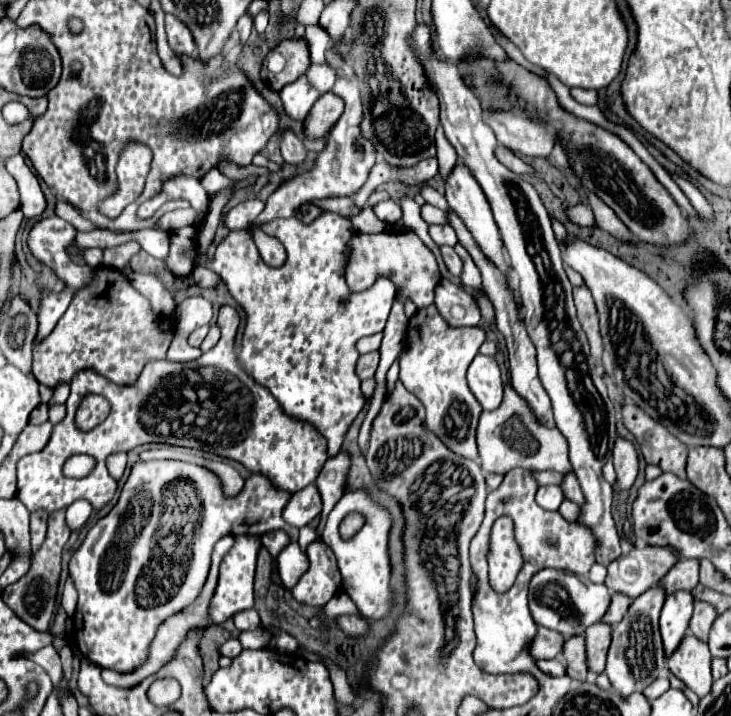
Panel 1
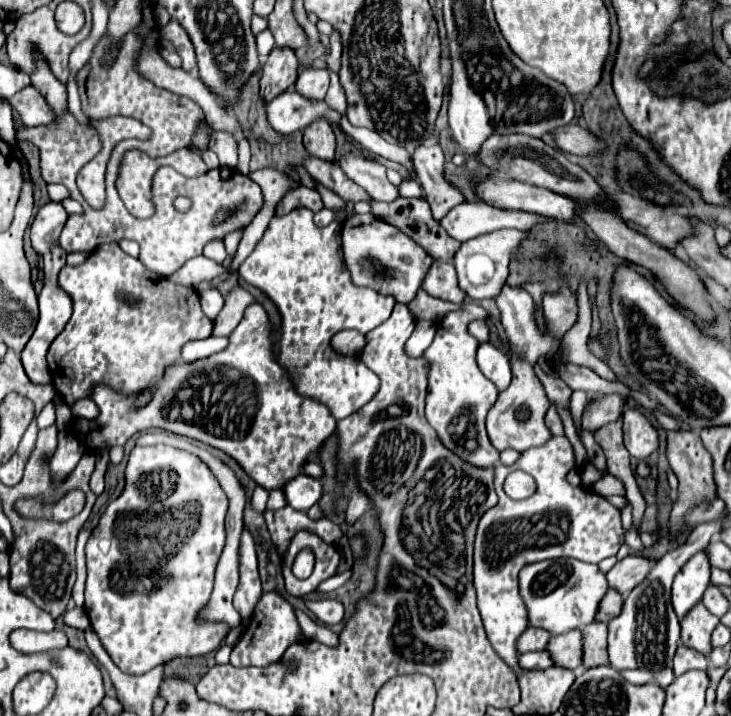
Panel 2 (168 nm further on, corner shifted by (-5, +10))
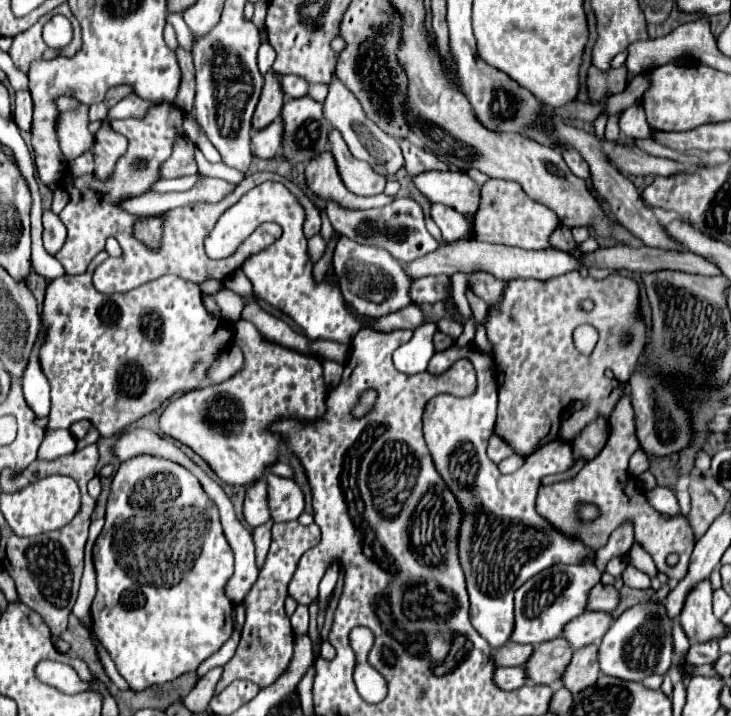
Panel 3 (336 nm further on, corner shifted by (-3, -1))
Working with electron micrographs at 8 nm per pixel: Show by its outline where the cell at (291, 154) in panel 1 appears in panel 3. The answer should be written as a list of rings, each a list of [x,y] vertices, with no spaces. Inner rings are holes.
[[[405,197],[405,199],[393,199],[389,205],[381,209],[365,209],[365,211],[347,211],[343,207],[335,207],[335,203],[327,205],[327,217],[337,233],[343,237],[349,237],[361,245],[375,245],[391,253],[399,263],[407,263],[411,259],[417,259],[421,255],[427,255],[439,247],[439,241],[435,241],[429,231],[425,229],[425,215],[421,207]]]

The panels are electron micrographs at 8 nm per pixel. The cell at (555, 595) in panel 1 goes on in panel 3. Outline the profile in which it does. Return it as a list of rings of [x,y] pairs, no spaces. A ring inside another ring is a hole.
[[[553,565],[515,591],[515,627],[511,633],[513,643],[539,645],[547,639],[555,639],[563,633],[565,623],[585,611],[587,591],[601,581],[601,571],[593,565]]]

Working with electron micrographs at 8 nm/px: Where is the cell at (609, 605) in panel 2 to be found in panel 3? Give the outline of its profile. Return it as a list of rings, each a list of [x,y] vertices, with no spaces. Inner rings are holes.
[[[585,611],[581,615],[577,615],[575,619],[571,619],[571,623],[567,623],[567,627],[563,629],[563,637],[569,641],[569,645],[573,647],[573,651],[601,639],[611,623],[611,615],[609,613],[593,613],[593,611]]]

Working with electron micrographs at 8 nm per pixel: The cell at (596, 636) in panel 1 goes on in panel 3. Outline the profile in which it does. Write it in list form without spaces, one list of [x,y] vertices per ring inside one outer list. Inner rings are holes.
[[[587,645],[573,655],[571,663],[567,665],[567,671],[561,677],[561,685],[571,693],[579,693],[591,687],[597,681],[597,677],[599,677],[597,645]]]

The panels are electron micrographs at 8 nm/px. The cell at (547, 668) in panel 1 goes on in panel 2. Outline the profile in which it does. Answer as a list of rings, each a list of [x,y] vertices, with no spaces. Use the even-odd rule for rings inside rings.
[[[547,650],[521,654],[521,668],[535,670],[535,668],[551,668],[551,666],[555,666],[555,662],[553,662],[553,658],[551,658],[551,654]]]

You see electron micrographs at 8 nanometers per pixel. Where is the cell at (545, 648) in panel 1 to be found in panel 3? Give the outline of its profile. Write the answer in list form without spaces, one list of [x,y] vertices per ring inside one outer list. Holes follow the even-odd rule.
[[[505,643],[493,653],[493,661],[497,667],[515,667],[527,663],[527,655],[531,655],[531,645],[517,645],[517,643]]]

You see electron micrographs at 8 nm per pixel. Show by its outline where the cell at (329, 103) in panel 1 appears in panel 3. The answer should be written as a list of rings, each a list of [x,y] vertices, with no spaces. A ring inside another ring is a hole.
[[[329,151],[319,155],[319,159],[313,159],[305,169],[305,179],[309,189],[321,197],[323,201],[335,201],[341,207],[347,209],[371,209],[371,207],[383,207],[391,201],[385,193],[377,197],[357,197],[343,187],[343,181],[339,179],[335,159]]]

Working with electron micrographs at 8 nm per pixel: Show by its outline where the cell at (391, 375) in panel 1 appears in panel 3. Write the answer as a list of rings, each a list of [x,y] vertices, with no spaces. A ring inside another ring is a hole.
[[[433,321],[423,323],[415,329],[411,341],[407,341],[403,347],[399,347],[393,353],[393,363],[403,373],[421,373],[427,369],[429,359],[433,357],[433,333],[437,331],[437,325]]]

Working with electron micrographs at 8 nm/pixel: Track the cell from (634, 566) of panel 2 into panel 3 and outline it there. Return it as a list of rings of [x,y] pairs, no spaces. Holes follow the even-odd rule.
[[[597,583],[591,591],[589,591],[589,599],[587,599],[587,611],[613,611],[619,603],[619,593],[613,585],[603,585]]]

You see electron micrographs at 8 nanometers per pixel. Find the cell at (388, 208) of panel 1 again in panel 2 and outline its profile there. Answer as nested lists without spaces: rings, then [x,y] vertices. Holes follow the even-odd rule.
[[[345,154],[339,160],[339,164],[343,172],[355,184],[359,184],[373,200],[393,202],[399,198],[399,190],[387,180],[385,166],[381,162],[373,162],[363,156],[355,156],[355,154]]]

